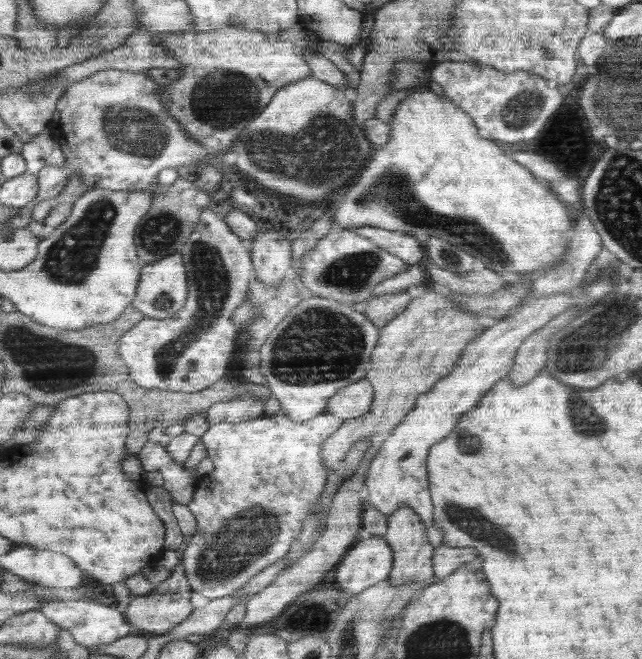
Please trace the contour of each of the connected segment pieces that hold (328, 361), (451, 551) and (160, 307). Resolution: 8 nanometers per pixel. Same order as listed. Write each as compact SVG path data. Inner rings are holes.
M332 298L303 299L288 312L283 322L278 324L276 332L271 333L272 340L268 340L268 344L259 348L260 370L268 382L271 396L279 400L280 412L286 412L288 416L292 416L292 420L304 423L324 412L347 421L361 417L371 410L375 390L371 388L371 381L362 378L366 376L366 364L375 350L374 344L379 342L378 328L364 313L356 311L353 304L341 303Z
M442 546L434 548L432 554L432 569L436 580L449 577L454 571L458 570L465 563L474 564L478 557L478 552L472 547L456 548Z
M178 251L144 267L134 306L155 319L170 319L184 306L188 294L183 256Z

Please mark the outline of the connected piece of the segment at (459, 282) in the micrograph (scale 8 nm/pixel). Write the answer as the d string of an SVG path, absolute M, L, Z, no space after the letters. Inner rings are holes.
M426 257L421 264L431 284L454 292L454 294L490 295L510 283L488 268L481 271L454 272L443 269Z

